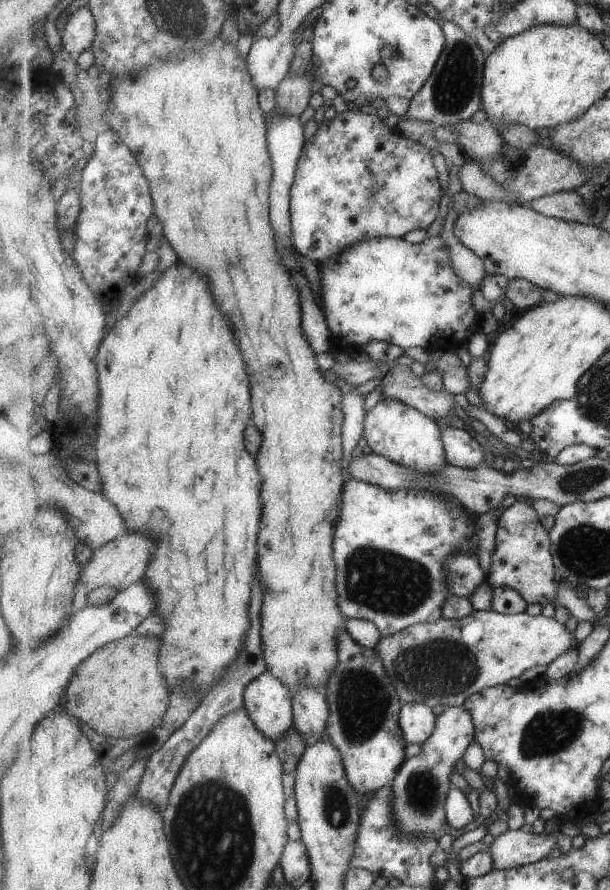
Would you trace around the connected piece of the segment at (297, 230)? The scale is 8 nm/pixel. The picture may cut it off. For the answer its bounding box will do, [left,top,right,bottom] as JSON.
[292,110,441,267]

